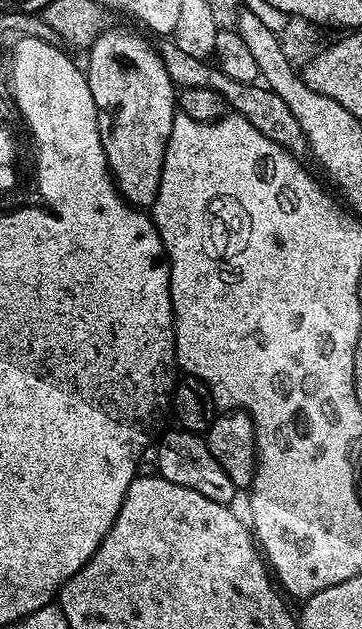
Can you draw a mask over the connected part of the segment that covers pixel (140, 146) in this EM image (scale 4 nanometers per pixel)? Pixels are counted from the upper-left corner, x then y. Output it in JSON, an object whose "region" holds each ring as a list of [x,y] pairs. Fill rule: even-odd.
{"region":[[[108,27],[91,44],[86,53],[85,75],[93,102],[99,107],[99,133],[101,146],[105,150],[107,165],[115,177],[115,187],[128,204],[147,210],[157,198],[161,186],[161,170],[165,162],[165,146],[173,130],[173,118],[177,114],[177,85],[171,81],[158,51],[143,36],[126,32],[123,28]]]}

